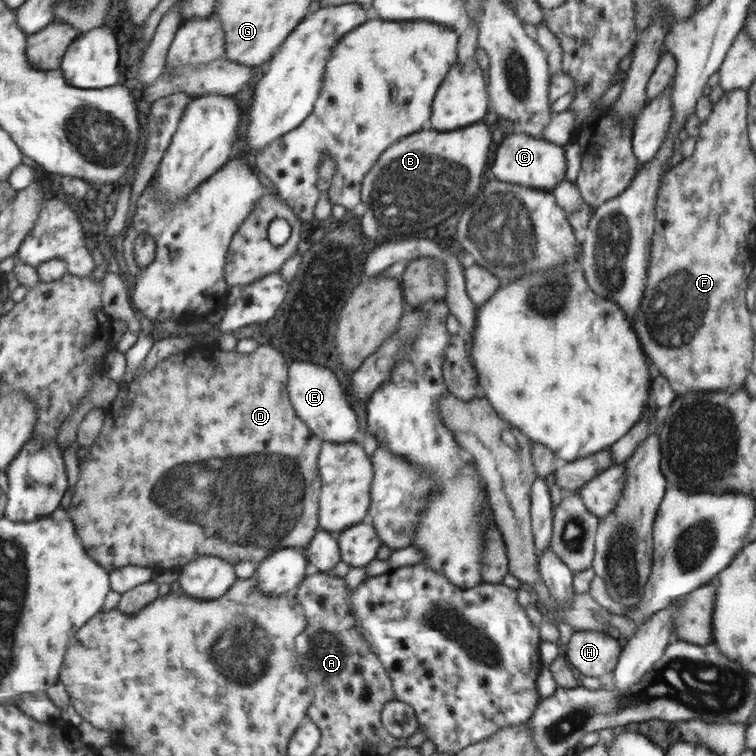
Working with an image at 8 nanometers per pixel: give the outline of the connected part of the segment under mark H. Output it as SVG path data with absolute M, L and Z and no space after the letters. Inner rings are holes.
M574 632L562 655L576 673L585 677L601 676L612 672L622 651L622 641L601 632Z

